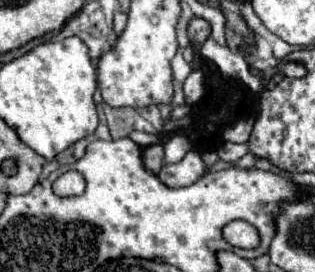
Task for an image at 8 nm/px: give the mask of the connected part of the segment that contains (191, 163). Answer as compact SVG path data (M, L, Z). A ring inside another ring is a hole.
M188 152L180 162L176 164L164 164L158 178L170 186L170 188L182 188L190 186L196 180L200 180L206 172L206 166L198 152Z

